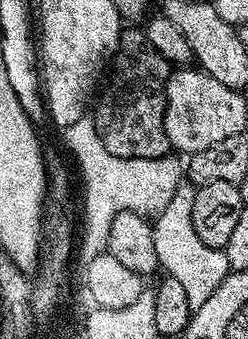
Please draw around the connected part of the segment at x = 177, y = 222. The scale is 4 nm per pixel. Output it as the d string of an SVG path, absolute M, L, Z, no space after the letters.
M182 184L178 186L175 196L171 196L171 204L167 204L167 208L163 208L163 212L156 215L155 221L152 223L158 267L162 271L165 269L164 273L168 277L179 280L179 284L183 284L183 289L187 291L187 300L193 311L200 310L201 305L211 297L211 292L215 292L215 288L219 288L231 272L224 249L216 250L203 244L203 240L199 240L199 235L195 233L195 224L191 220L191 208L195 204L196 195L196 189L192 185Z

